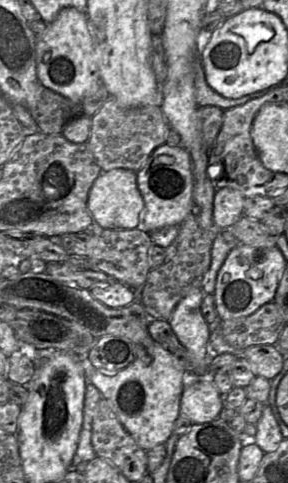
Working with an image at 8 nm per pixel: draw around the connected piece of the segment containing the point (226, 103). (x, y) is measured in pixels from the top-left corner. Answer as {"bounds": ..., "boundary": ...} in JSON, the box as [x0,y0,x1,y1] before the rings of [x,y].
{"bounds":[194,56,271,111],"boundary":[[[199,56],[195,60],[194,88],[198,106],[217,106],[224,111],[259,98],[271,90],[261,90],[236,99],[225,98],[207,84]]]}

